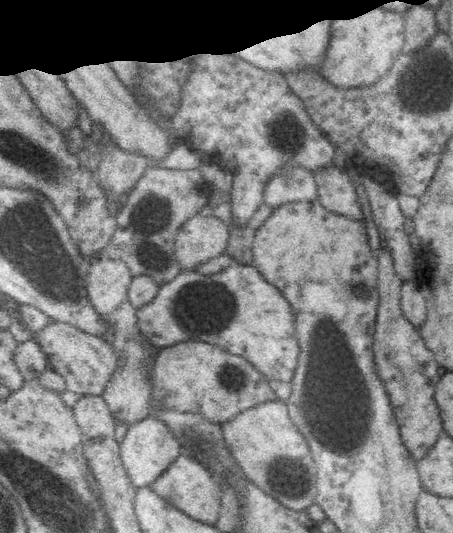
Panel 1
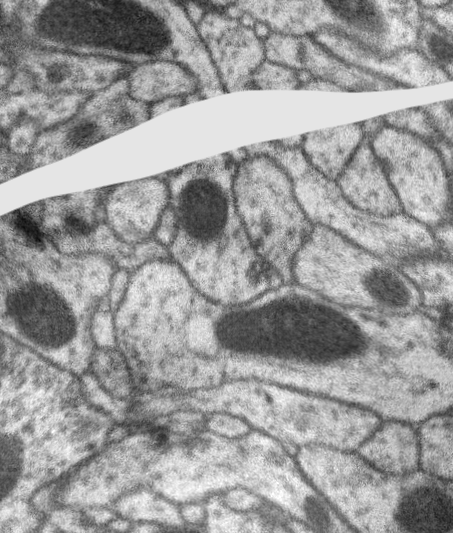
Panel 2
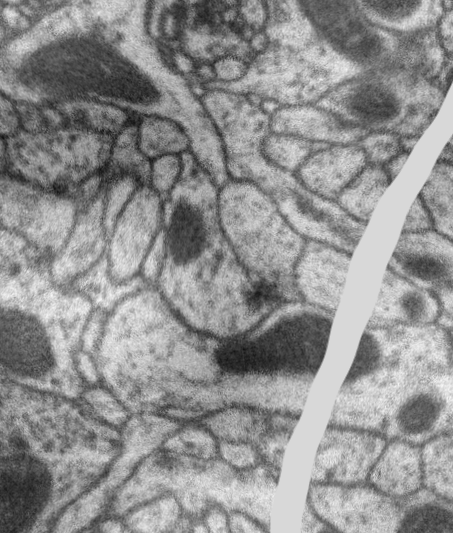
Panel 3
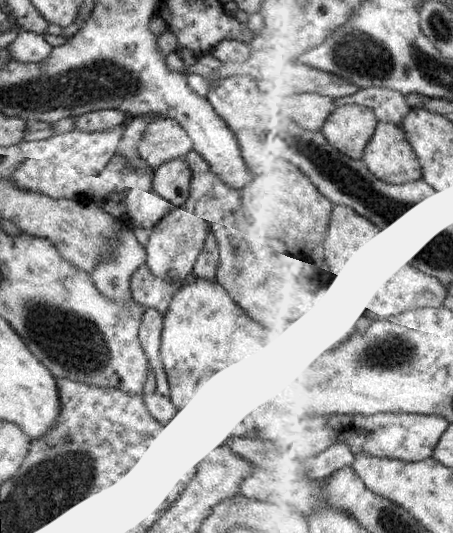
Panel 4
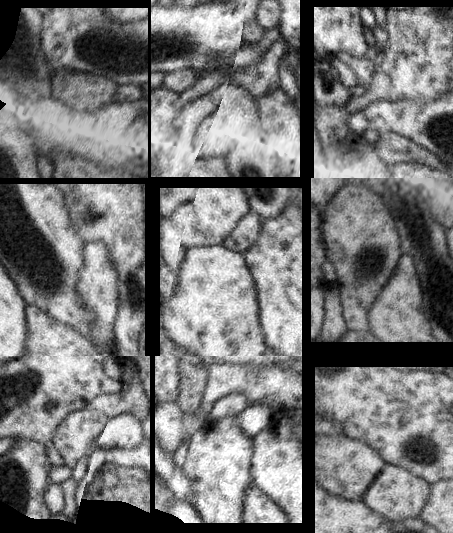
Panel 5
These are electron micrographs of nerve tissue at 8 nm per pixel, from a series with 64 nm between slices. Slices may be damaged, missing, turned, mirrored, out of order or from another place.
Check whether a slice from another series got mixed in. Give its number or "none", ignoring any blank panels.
none

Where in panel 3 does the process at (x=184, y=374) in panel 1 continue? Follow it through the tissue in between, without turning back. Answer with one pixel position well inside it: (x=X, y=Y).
(x=249, y=217)

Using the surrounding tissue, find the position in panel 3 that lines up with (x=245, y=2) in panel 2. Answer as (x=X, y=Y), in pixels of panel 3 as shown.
(x=255, y=79)

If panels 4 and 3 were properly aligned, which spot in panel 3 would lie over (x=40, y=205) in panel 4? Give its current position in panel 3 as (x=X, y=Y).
(x=24, y=199)

